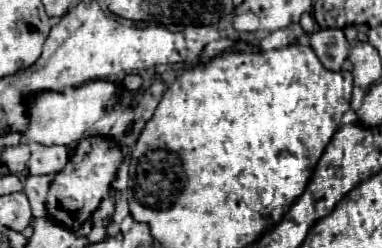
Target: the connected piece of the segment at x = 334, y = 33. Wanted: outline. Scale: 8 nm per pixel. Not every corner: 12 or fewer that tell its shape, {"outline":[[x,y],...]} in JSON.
{"outline":[[340,28],[310,34],[310,48],[326,70],[348,56]]}

